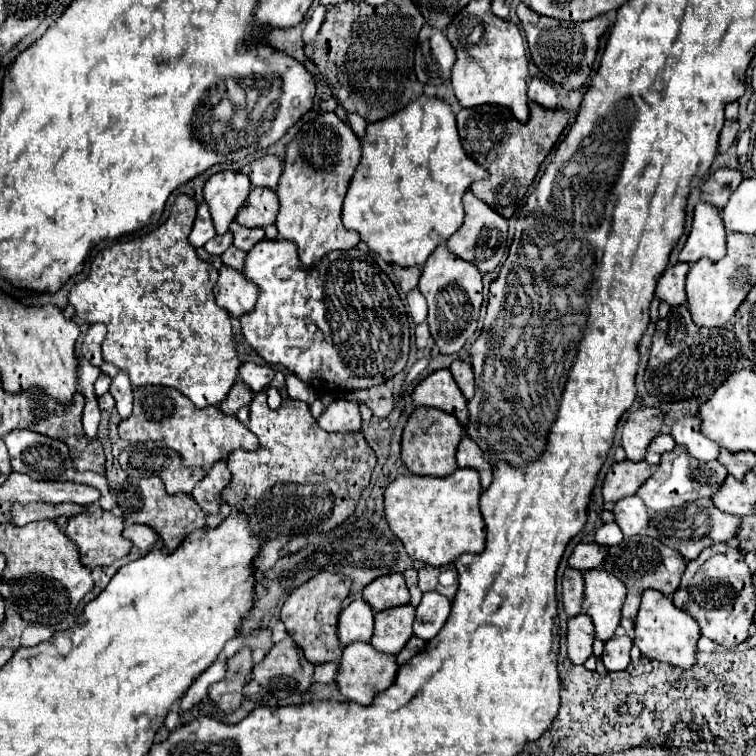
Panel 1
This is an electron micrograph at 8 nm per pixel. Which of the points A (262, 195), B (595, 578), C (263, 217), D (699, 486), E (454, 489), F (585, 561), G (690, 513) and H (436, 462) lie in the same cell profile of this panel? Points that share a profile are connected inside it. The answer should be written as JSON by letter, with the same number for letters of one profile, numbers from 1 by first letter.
{"A":1,"B":2,"C":1,"D":3,"E":4,"F":5,"G":6,"H":7}

